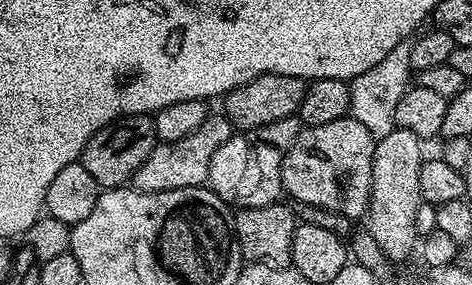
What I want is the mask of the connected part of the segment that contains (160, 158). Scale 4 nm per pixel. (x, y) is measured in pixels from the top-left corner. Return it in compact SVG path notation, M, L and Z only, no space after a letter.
M213 112L206 119L206 123L202 123L202 127L194 131L194 135L186 135L186 139L178 139L178 143L173 145L156 144L154 151L150 151L150 159L146 159L142 167L138 167L131 184L141 193L203 186L208 179L210 159L214 159L214 151L218 151L218 147L222 147L222 143L226 143L226 139L230 139L233 132L232 125L223 112Z

